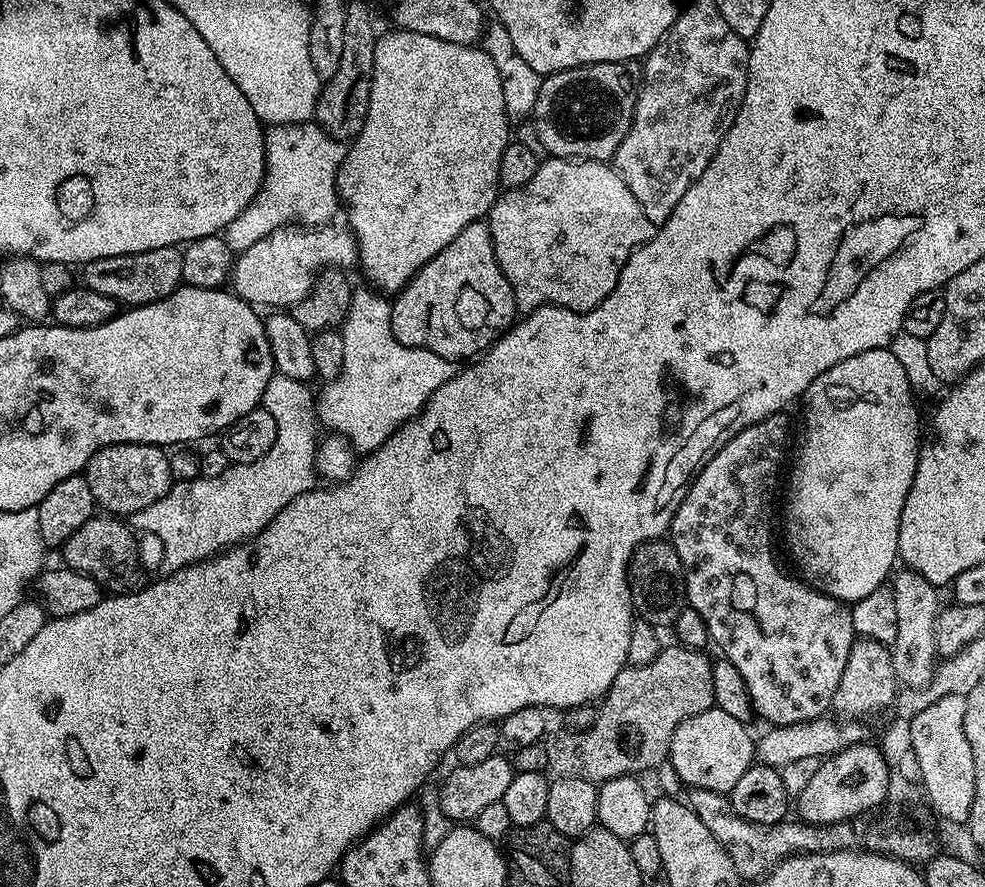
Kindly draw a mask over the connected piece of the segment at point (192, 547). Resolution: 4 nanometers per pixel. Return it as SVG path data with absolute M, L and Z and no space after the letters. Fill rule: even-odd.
M274 374L264 391L263 408L274 414L276 437L274 446L258 458L258 462L249 464L234 464L217 477L195 478L193 480L176 480L172 488L162 498L153 502L144 510L138 510L130 517L130 524L137 533L149 532L160 539L160 548L164 551L164 564L169 573L178 571L191 564L199 564L201 560L209 559L233 544L243 544L245 540L253 539L294 502L302 494L312 491L318 484L316 468L316 450L318 435L318 417L316 415L316 396L308 389L309 385L298 378L286 378Z

